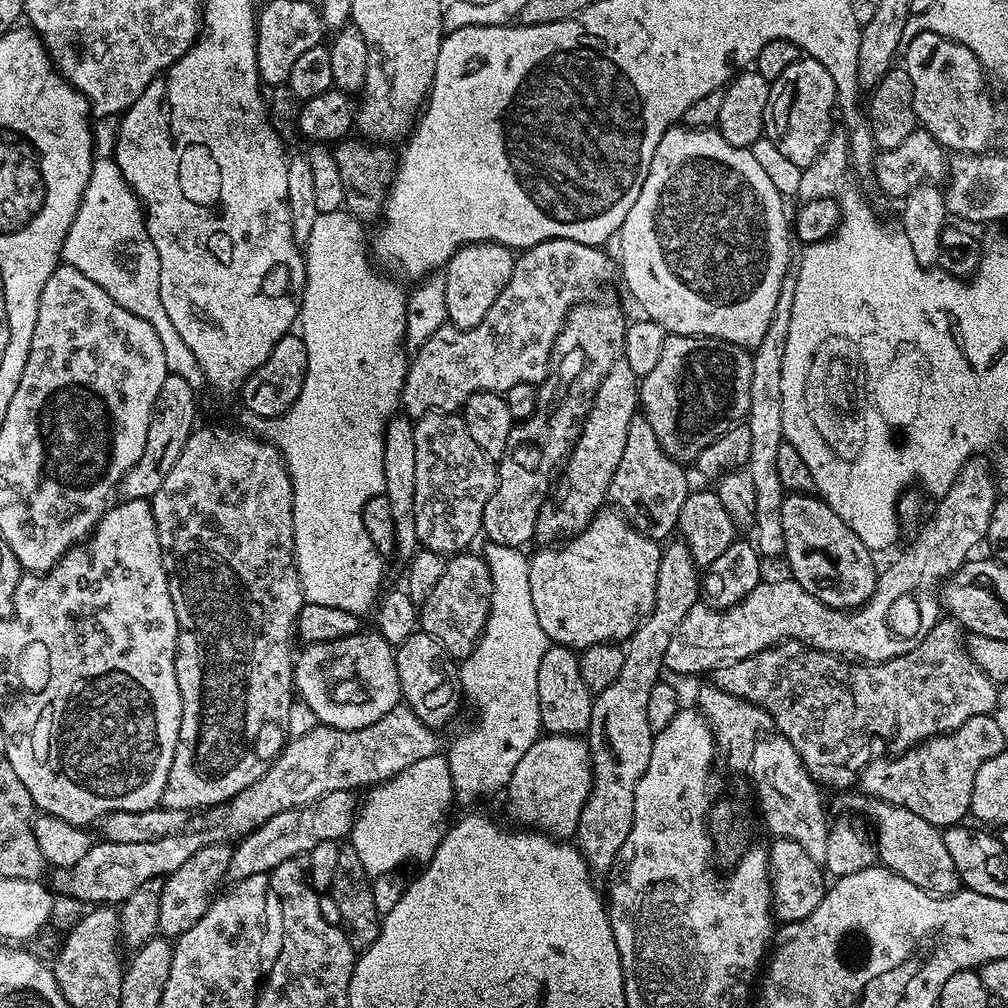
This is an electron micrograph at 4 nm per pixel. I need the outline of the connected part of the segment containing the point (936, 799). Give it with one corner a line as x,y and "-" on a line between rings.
992,714
974,716
953,732
937,734
915,748
892,754
896,756
888,756
885,760
869,759
858,773
863,795
910,810
941,830
959,825
972,807
974,777
982,770
982,762
1005,751
1004,728
996,718

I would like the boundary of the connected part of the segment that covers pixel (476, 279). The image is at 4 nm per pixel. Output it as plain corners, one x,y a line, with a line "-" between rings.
466,244
448,259
442,275
446,282
446,310
451,327
461,330
477,328
486,318
494,298
510,282
516,265
513,249
501,244

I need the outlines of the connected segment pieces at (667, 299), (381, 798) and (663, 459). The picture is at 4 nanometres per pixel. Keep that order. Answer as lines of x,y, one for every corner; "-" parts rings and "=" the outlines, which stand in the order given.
684,126
668,128
664,137
658,142
658,150
654,150
654,158
650,162
650,170
646,174
646,182
642,182
642,194
638,194
634,206
630,206
630,214
626,214
626,222
622,222
618,233
618,241
620,240
620,268
624,271
624,284
632,291
633,298
640,303
640,308
644,311
641,313
647,319
661,324
665,333
673,336
715,336
716,339
737,348
755,350
766,335
766,328
770,326
770,318
774,318
774,305
778,303
778,292
782,290
784,277
789,275
790,272
790,268
788,268
788,263
792,260
792,248
788,245
788,236
790,240
790,216
789,213
788,216
784,213
784,204
786,204
785,197
781,196
778,190
774,190
774,182
770,182
770,178
762,171
762,166
758,166
758,161
754,159
754,154
751,150
739,148
738,146
730,146
730,142
726,142
726,138
722,138
722,134
718,130
709,130
706,128
689,130
=
437,754
422,758
391,780
371,789
368,801
363,801
350,833
350,847
362,858
369,877
384,876
411,860
431,860
446,831
444,819
454,805
452,779
448,757
=
638,414
630,422
626,450
622,450
622,462
618,462
608,487
608,500
617,504
613,505
620,515
641,534
657,542
667,541
677,531
676,523
678,514
682,514
682,502
690,498
688,476
684,472
687,471
658,446
651,419
644,417
643,420
643,415

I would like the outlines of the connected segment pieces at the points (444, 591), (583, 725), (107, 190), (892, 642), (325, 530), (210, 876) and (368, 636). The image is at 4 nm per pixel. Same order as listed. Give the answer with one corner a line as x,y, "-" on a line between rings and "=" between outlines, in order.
465,550
447,561
445,572
418,608
419,627
434,637
445,653
452,658
469,656
474,650
480,633
484,631
492,597
490,570
484,562
483,555
471,556
470,553
471,551
=
552,644
542,654
542,666
538,666
538,710
540,727
553,736
580,736
587,733
592,713
593,693
582,682
579,655
562,644
=
97,155
78,214
64,239
62,260
74,266
74,270
82,270
90,282
98,282
122,310
130,310
130,314
142,318
142,322
150,322
154,334
158,334
158,342
162,342
162,355
166,357
169,373
186,378
196,390
199,384
205,383
204,371
198,366
198,358
194,358
194,350
190,350
190,346
182,342
178,330
174,330
174,322
166,315
166,306
162,306
158,250
154,250
154,242
150,242
144,217
140,198
125,182
115,159
=
964,463
960,467
954,486
950,486
950,490
946,490
946,494
935,501
936,509
933,510
932,517
921,526
912,549
902,553
885,572
883,569
877,575
875,594
859,608
832,608
814,598
814,594
802,590
800,583
791,578
765,579
754,590
750,590
750,594
746,594
742,602
729,608
718,609
704,602
696,603
686,614
686,618
682,618
682,622
676,625
674,638
670,638
670,646
666,646
665,669
669,673
681,672
684,676
690,675
691,672
707,673
722,664
753,656
785,640
799,640
802,644
817,648
819,652
843,654
845,657
870,664
893,660
914,650
930,634
937,620
941,619
942,605
938,599
938,585
953,572
958,571
975,553
972,551
979,544
981,547
987,541
990,514
997,499
998,480
993,469
991,472
984,464
=
346,210
322,212
318,218
314,218
314,226
310,229
310,238
302,248
306,282
300,298
300,315
298,317
298,332
304,338
306,354
308,355
306,378
302,386
302,394
298,394
294,406
290,406
290,410
282,416
265,419
263,424
265,430
268,431
266,433
267,439
280,449
280,454
284,458
284,464
292,479
292,521
294,522
292,547
296,553
296,569
300,575
300,585
304,591
305,601
318,606
338,606
338,610
364,614
368,607
369,611
377,603
378,593
381,591
380,575
383,574
384,568
380,565
382,557
379,550
374,546
374,542
370,542
370,534
366,534
366,526
362,526
362,510
370,498
381,495
384,490
384,431
388,421
401,407
400,390
404,385
406,356
404,360
403,354
400,353
400,347
403,349
406,344
404,331
406,330
408,302
406,292
403,292
394,281
379,276
372,269
372,264
368,261
370,252
366,247
366,236
364,240
364,232
360,228
363,228
361,221
354,219
=
227,843
207,844
194,850
194,854
190,854
190,858
186,858
186,862
178,866
178,870
163,877
162,902
159,903
157,924
161,937
175,938
186,934
186,930
194,927
198,918
206,914
209,904
217,895
216,887
219,886
220,879
225,879
228,873
231,857
232,848
=
364,630
341,640
308,644
305,649
294,660
294,688
321,725
358,730
378,722
401,703
396,653
379,632

